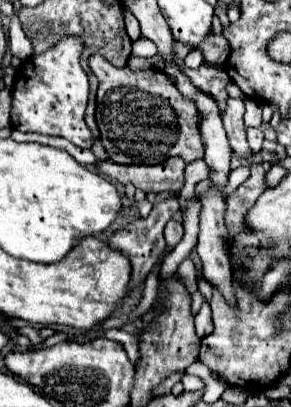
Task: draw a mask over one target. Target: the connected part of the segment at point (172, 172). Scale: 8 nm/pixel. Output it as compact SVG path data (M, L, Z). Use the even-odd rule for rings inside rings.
M171 157L159 165L117 165L111 161L97 161L95 167L113 181L121 185L133 183L145 193L181 191L185 183L185 161L179 157Z

